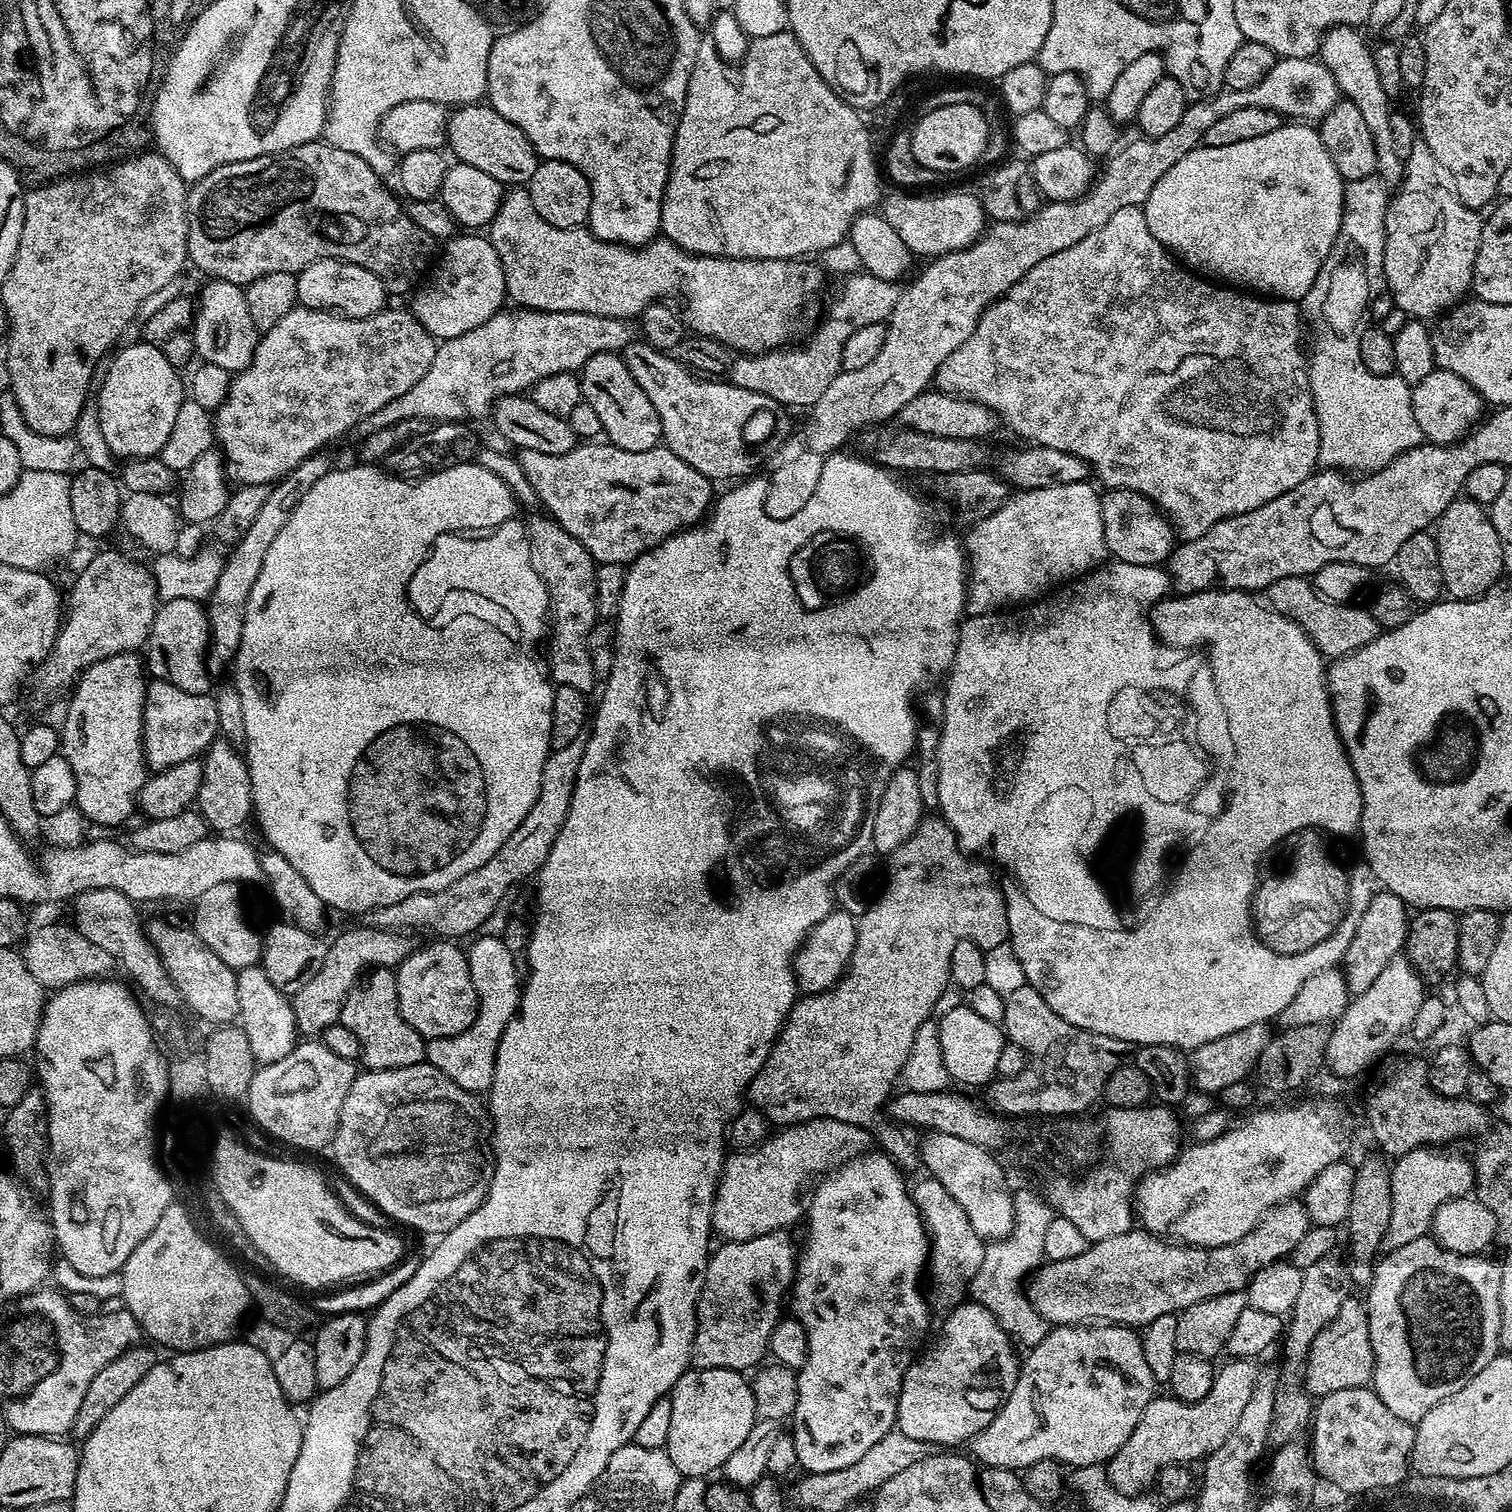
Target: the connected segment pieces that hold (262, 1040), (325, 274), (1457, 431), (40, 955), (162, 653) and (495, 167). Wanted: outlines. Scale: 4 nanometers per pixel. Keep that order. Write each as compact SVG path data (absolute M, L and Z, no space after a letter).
M260 964L239 969L236 972L236 981L240 1007L238 1020L246 1034L246 1042L250 1042L250 1050L257 1065L273 1064L286 1058L286 1054L294 1051L298 1043L291 999L280 992L278 986L270 982L270 978L266 978L266 970Z
M319 260L302 269L296 276L296 299L305 308L350 318L366 318L386 307L384 283L370 270L345 260Z
M1437 370L1426 374L1422 382L1411 385L1414 422L1429 444L1455 444L1464 439L1485 415L1486 401L1458 374Z
M44 924L41 928L34 927L27 933L22 944L22 955L26 970L34 974L34 978L46 990L59 990L79 984L82 980L95 980L107 977L108 971L114 968L114 961L102 946L94 946L90 938L82 938L75 927L64 924Z
M174 598L165 600L156 609L156 616L150 626L146 651L146 668L157 680L165 680L186 694L209 695L213 690L212 680L208 677L208 668L204 665L204 656L210 652L210 633L208 631L208 613L199 600Z
M484 102L465 104L457 107L456 112L447 117L447 147L452 147L451 155L461 164L478 166L490 178L500 181L505 186L524 186L539 166L541 157L536 155L534 146L514 122L502 118L491 106Z

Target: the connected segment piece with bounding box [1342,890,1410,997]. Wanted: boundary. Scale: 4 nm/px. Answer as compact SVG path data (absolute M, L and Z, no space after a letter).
M1377 891L1370 902L1370 906L1366 906L1366 911L1358 922L1358 927L1354 930L1354 938L1350 942L1350 947L1346 949L1346 954L1342 961L1345 984L1353 997L1361 996L1363 992L1370 990L1370 985L1378 979L1378 974L1382 974L1385 966L1390 966L1390 962L1397 959L1405 951L1408 942L1409 923L1410 912L1406 905L1392 892Z

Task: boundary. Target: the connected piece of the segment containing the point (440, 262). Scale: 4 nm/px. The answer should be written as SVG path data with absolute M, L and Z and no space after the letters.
M463 234L449 239L445 243L445 250L442 256L435 261L431 272L423 281L423 284L415 291L410 310L421 326L431 333L438 340L450 337L460 337L468 333L476 326L493 316L502 307L506 298L505 276L501 268L500 259L497 251L494 250L491 241L487 237L480 237L480 234Z

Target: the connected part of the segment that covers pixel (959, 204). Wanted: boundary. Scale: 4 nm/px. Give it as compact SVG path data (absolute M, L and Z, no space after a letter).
M944 192L941 196L924 196L928 194L900 194L904 196L885 195L882 200L882 215L886 222L898 232L900 238L917 257L935 258L947 252L957 252L975 244L986 231L984 205L979 195L971 196L968 192Z

